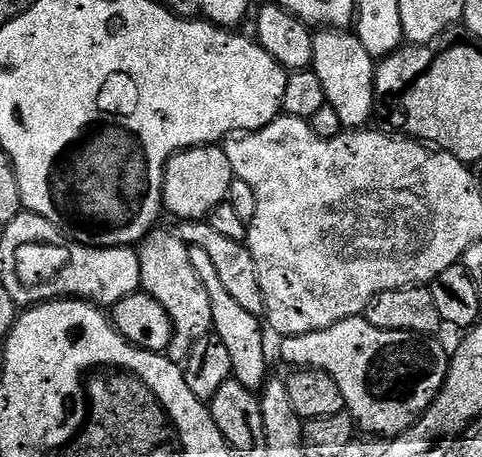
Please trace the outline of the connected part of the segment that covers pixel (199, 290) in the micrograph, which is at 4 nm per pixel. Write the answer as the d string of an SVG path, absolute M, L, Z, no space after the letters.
M157 229L154 233L149 233L145 237L145 242L139 245L141 255L141 283L144 292L152 294L155 299L159 299L169 312L169 318L173 321L173 327L178 338L192 338L198 332L200 325L208 326L211 322L211 299L207 295L207 287L203 279L195 271L191 263L189 254L190 246L184 236L176 237L173 233L168 233L165 229Z

